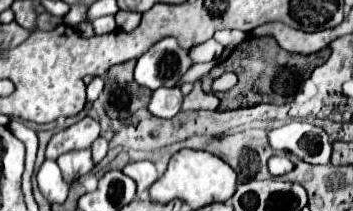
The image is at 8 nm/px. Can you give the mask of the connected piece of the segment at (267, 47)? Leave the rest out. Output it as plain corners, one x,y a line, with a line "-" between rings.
249,37
243,43
239,43
239,47
229,55
227,61
215,65
203,77
203,91
211,93
211,83
223,73
233,71
239,77
239,81
233,89
219,93
219,101
221,101
219,109
239,109
243,105
259,105
259,103
287,103
295,97
299,85
309,79
311,71
319,67
329,53
331,49
325,47
315,55
295,55
295,53
283,51
273,37

